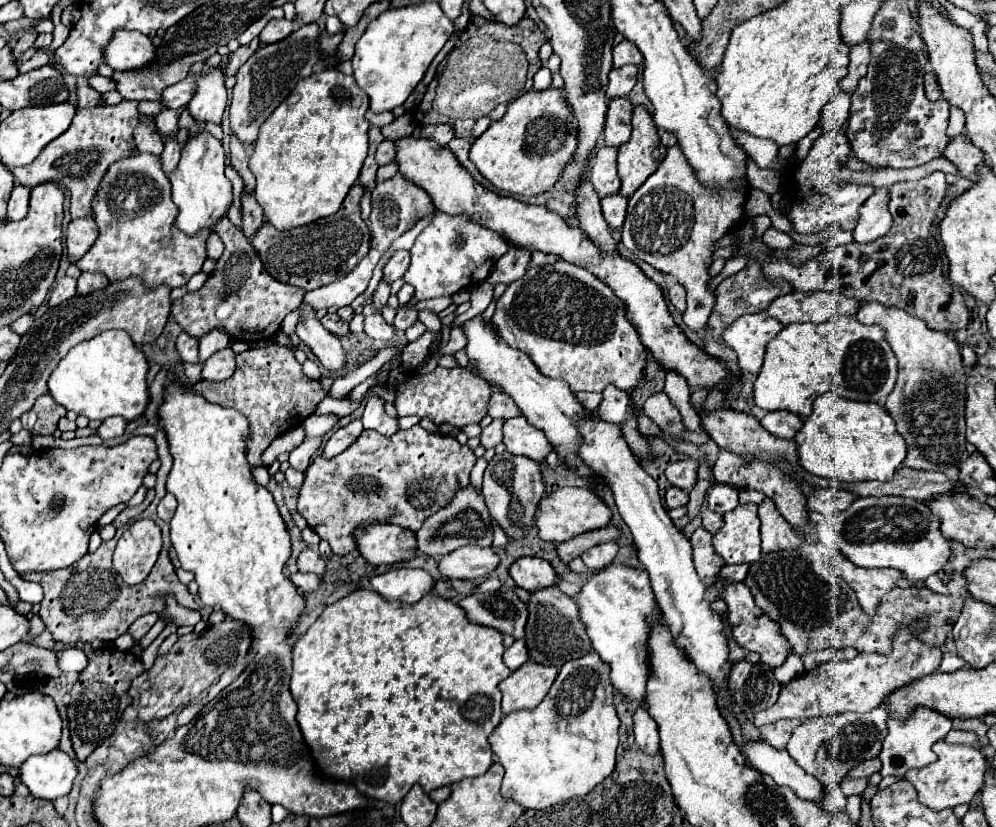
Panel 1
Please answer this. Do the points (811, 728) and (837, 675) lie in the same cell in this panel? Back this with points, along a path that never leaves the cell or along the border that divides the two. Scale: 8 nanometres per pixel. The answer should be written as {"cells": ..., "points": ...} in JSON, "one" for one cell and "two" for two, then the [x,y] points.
{"cells":"two","points":[[803,722],[814,717],[841,715],[849,712],[869,713],[884,705]]}

